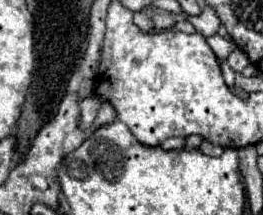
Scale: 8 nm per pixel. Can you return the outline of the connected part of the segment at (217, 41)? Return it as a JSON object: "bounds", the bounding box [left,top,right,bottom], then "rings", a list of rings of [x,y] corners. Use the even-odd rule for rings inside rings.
{"bounds":[209,34,235,62],"rings":[[[215,34],[215,36],[209,38],[209,46],[213,48],[213,52],[217,54],[217,58],[219,58],[221,62],[225,62],[227,56],[229,56],[229,54],[233,52],[233,48],[235,48],[235,44],[233,44],[229,38],[223,38],[223,36],[219,36],[219,34]]]}

